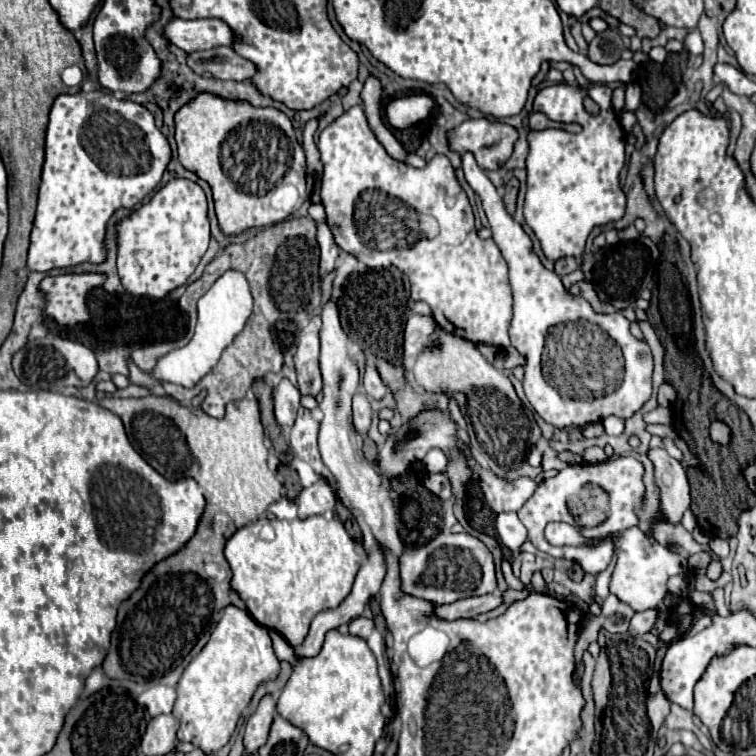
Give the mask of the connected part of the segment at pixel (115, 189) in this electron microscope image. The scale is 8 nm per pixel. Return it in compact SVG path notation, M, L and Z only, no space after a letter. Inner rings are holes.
M79 91L75 95L59 95L51 109L51 121L45 141L45 163L39 187L37 217L31 231L29 269L47 273L53 267L73 267L83 261L101 263L105 259L103 235L105 225L115 209L131 209L155 185L169 163L171 147L165 135L155 127L153 115L139 103L117 99L107 91Z

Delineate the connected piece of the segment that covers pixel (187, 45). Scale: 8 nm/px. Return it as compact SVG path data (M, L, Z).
M175 17L165 27L165 37L187 53L209 51L215 47L231 47L237 41L233 29L219 19L193 19L185 21Z

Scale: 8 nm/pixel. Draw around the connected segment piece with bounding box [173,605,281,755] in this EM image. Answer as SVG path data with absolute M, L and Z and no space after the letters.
M235 605L225 607L225 613L211 633L209 643L185 667L177 683L177 701L173 707L173 715L181 723L177 739L201 747L205 755L219 751L233 735L237 721L249 705L255 689L265 681L277 679L279 671L279 659L273 651L269 631L245 609Z

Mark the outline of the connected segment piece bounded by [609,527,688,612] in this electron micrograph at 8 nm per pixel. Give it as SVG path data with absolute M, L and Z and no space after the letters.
M629 527L627 531L623 531L616 544L621 545L619 545L619 555L617 555L617 567L611 575L609 591L619 600L631 605L635 612L657 607L667 593L667 579L677 573L688 571L688 559L685 555L671 552L661 545L647 543L639 527Z

